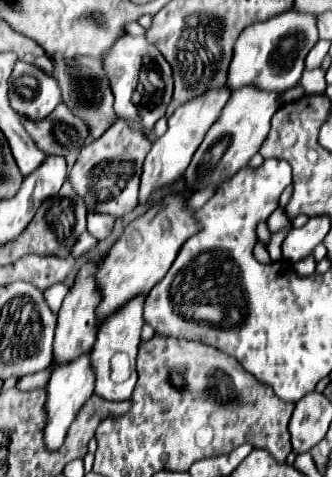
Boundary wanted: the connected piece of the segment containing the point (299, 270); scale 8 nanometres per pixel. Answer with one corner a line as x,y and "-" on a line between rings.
309,255
309,257
301,259
301,261
297,261
297,263
293,265
293,269
295,269
295,273
301,275
301,277
311,275
311,273
315,271
315,259
313,259
313,255

